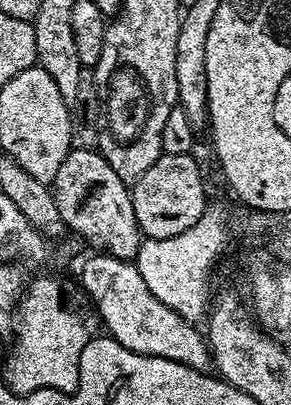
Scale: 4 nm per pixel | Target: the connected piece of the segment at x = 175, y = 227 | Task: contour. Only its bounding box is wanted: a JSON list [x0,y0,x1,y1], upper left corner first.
[131,153,209,240]

